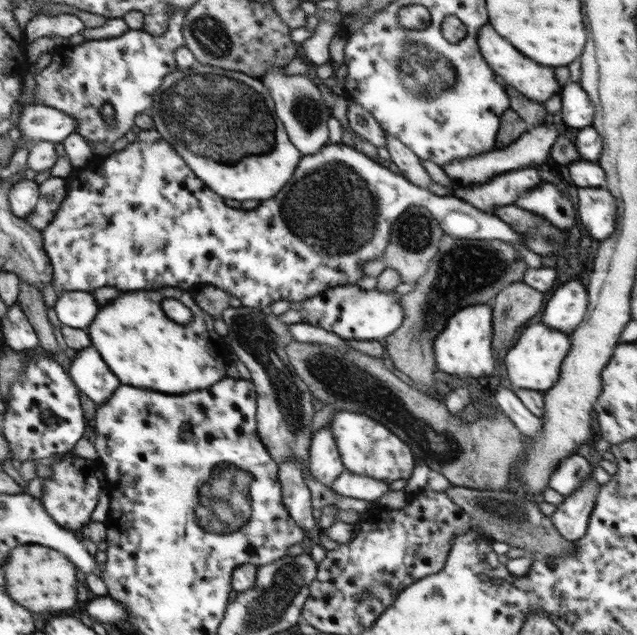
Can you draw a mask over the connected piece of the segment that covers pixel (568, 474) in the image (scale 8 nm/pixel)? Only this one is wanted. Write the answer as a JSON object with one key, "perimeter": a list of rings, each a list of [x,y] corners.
{"perimeter":[[[580,455],[566,458],[561,466],[552,474],[549,487],[562,496],[570,496],[580,487],[585,477],[592,472],[590,461]]]}

